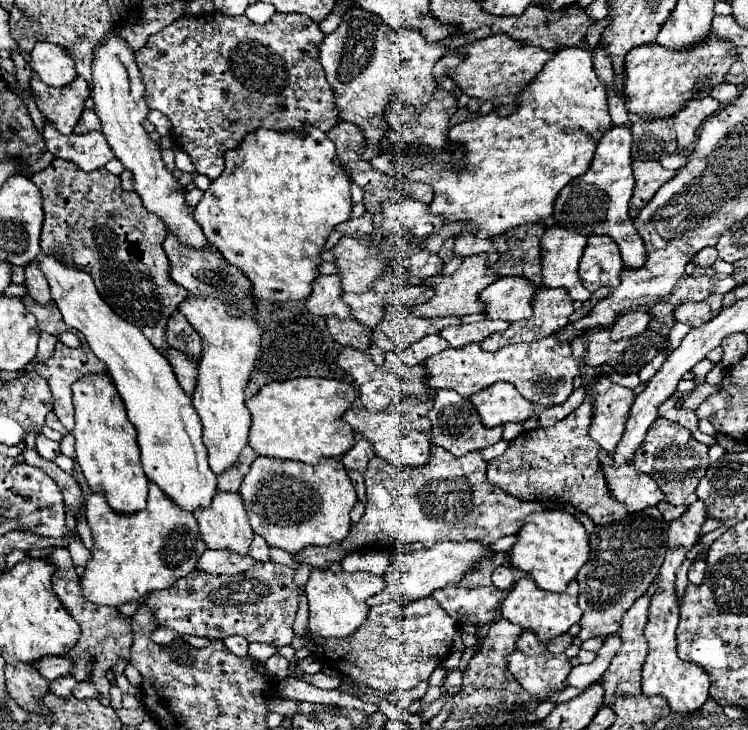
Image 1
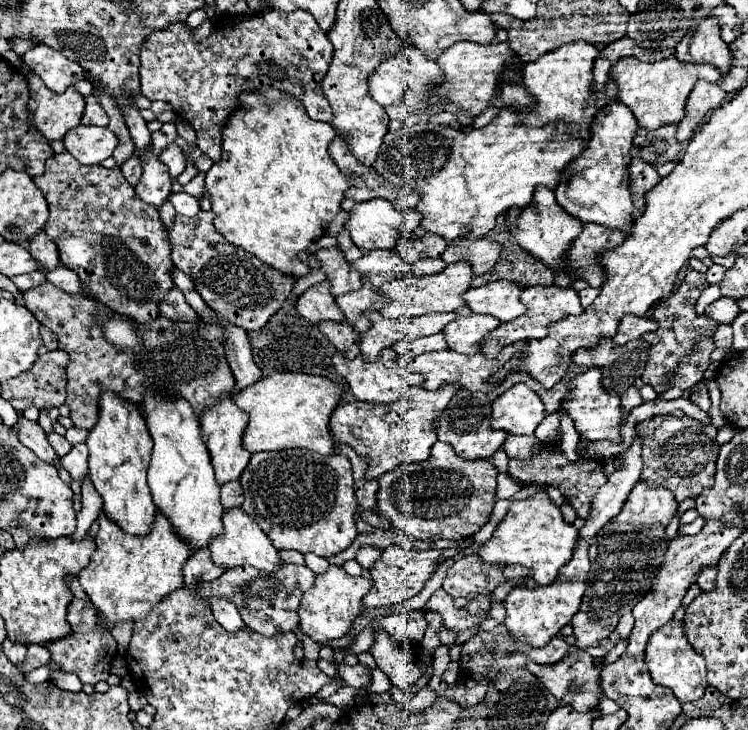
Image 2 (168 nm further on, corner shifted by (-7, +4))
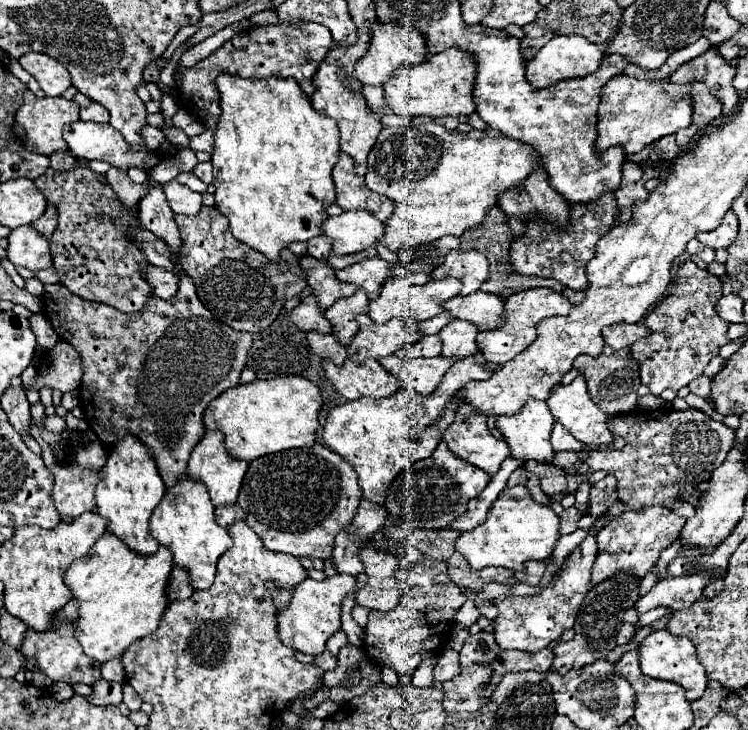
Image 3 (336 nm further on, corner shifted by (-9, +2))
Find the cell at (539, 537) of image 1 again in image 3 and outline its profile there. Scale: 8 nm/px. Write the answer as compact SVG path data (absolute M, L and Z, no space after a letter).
M505 487L497 501L491 505L485 523L471 531L461 533L455 547L463 553L471 569L479 571L483 567L509 567L513 571L525 571L529 559L547 561L561 537L561 519L549 505L537 503L527 487Z

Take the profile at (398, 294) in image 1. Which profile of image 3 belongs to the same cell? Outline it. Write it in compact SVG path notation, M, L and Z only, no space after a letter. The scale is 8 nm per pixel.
M357 289L355 295L347 297L347 299L339 299L335 301L335 305L331 305L327 311L325 311L325 317L331 321L333 325L333 333L337 333L339 341L343 345L349 345L357 331L359 331L359 325L355 321L355 317L359 313L367 313L369 311L369 299L367 299L367 291L363 289Z

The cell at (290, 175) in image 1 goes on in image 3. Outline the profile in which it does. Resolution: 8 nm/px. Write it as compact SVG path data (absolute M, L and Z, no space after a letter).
M219 75L217 89L221 93L221 119L215 133L213 185L215 207L229 219L229 231L235 239L279 261L281 251L293 241L309 241L321 235L327 207L335 203L335 185L331 171L339 157L339 131L331 117L311 109L295 79L239 79L233 75Z

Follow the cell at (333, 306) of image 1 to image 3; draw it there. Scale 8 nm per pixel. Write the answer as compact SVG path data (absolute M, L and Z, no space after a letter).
M309 295L305 297L293 311L291 311L291 321L301 329L301 331L319 331L319 333L331 333L333 327L325 319L323 309L319 307L317 297Z

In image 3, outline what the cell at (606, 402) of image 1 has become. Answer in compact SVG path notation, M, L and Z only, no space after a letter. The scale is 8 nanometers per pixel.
M577 375L569 385L555 385L555 389L551 391L551 397L547 399L547 405L553 413L553 417L581 443L585 445L609 445L613 443L613 435L607 427L609 415L603 413L589 397L587 391L587 381L583 375Z

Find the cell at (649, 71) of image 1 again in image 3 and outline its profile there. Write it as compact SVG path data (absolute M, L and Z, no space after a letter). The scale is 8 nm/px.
M625 73L615 75L603 89L601 89L601 103L599 103L599 123L597 123L597 149L603 151L611 145L621 145L625 153L637 153L645 145L677 133L683 127L691 125L693 105L691 99L685 97L681 101L669 99L663 85L669 79L635 79Z

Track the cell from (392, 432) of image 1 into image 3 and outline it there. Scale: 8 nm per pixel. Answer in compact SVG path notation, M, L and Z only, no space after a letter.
M481 353L457 361L453 369L447 371L447 377L443 377L443 385L439 385L439 389L435 389L431 395L399 389L387 399L361 397L329 411L323 427L323 441L353 465L359 475L359 487L367 501L383 505L387 487L395 475L407 465L425 459L435 451L459 405L457 391L461 391L473 379L487 379L493 375L479 363L485 363Z

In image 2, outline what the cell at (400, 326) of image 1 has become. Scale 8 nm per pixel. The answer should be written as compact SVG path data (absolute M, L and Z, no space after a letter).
M367 311L371 329L361 335L359 349L365 361L377 359L381 349L391 347L397 341L415 341L419 337L427 337L433 333L441 333L443 327L457 319L455 313L441 315L421 315L421 317L403 317L403 319L379 319L373 321L373 313Z

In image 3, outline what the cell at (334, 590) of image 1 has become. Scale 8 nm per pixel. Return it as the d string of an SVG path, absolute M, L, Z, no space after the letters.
M343 573L325 577L323 581L305 579L299 585L295 585L293 587L295 593L289 607L277 615L281 641L285 645L291 645L295 651L321 655L325 651L329 637L333 637L341 629L341 603L351 591L355 591L355 587L357 587L357 577Z

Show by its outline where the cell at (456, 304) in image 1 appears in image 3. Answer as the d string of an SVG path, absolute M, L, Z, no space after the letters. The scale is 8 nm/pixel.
M393 277L387 279L383 283L381 295L371 301L371 309L369 309L369 317L375 323L387 323L391 317L401 317L401 319L415 319L415 321L425 321L431 319L439 313L443 313L443 301L449 301L451 297L459 295L463 289L463 283L455 277L445 277L445 279L431 279L425 285L413 285L409 279L405 277Z

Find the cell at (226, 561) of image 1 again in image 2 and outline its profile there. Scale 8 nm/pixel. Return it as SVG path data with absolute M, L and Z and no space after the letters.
M197 549L191 559L187 559L187 563L183 565L183 583L187 587L193 587L197 583L209 583L221 577L223 571L223 567L211 563L211 553L207 549Z

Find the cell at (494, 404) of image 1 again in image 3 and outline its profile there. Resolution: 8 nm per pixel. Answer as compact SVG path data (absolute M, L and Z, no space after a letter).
M527 399L523 409L515 415L499 415L495 427L507 437L513 457L547 461L553 459L549 435L555 419L545 401Z

